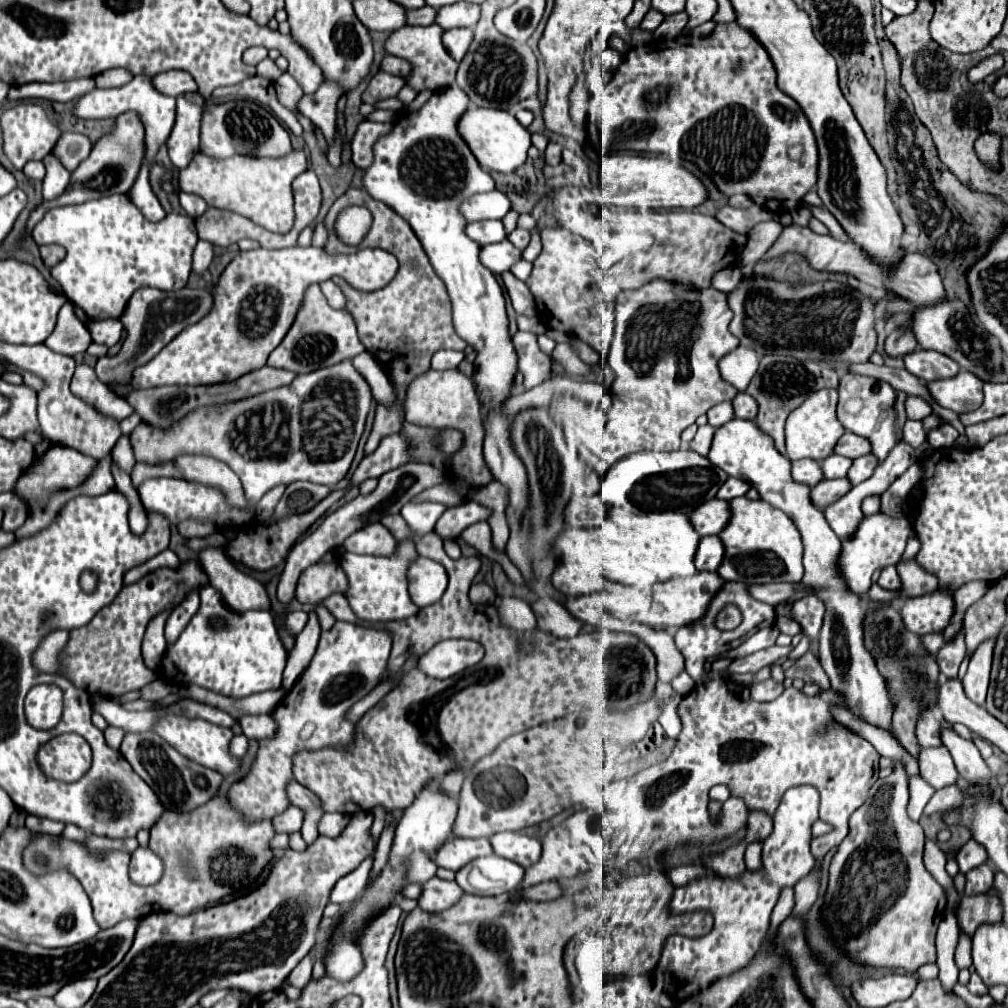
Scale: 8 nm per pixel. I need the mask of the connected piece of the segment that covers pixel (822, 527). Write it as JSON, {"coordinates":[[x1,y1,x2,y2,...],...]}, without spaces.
{"coordinates":[[732,419,726,425,718,427,714,433,712,449,708,459,724,469,730,477,740,477,748,481,758,493,760,499,770,503,772,507,784,511,794,525,800,529,804,543,804,577,802,583,820,597,826,605,824,627,820,631,820,663,830,677,830,683,836,691,846,695,850,711,858,717,864,717,868,723,878,725,890,731,890,707,886,697,886,683,880,675,872,653,864,645,864,617,866,611,860,603,860,597,852,593,844,575,840,573,840,551,842,545,838,537,832,533,824,513,810,501,810,487,800,485,792,479,790,459,784,457,776,447,774,439,762,429,756,427,754,421,748,419]]}

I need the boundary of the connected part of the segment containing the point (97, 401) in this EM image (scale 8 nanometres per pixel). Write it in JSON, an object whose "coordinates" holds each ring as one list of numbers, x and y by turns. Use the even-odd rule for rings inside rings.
{"coordinates":[[88,365,76,367,70,390,84,403,92,405,96,411,100,411,102,415,112,417,116,421,122,421,134,413,134,409,122,397,118,397,112,389,108,389,104,383,98,381,94,369]]}

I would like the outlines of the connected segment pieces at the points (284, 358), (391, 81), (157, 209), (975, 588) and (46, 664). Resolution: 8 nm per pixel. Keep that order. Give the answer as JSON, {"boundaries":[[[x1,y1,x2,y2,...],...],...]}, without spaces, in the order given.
{"boundaries":[[[314,283,306,289,302,305,298,309,298,315,284,337,284,341,270,353,268,363,272,367,288,369,294,373,310,373,328,365,336,365,338,361,352,359,358,353,366,351,362,341,356,335,356,325,354,319,348,311,336,311,326,303,326,297,320,291,320,285]],[[378,71,372,77,372,81,368,83,366,91,362,93,362,103,374,103,374,101,386,99,386,97,396,97,404,85,406,85,404,77,398,77,398,75,386,73,386,71]],[[146,151,146,161,140,169,140,175,134,183,134,189,130,191,132,193,132,203,142,211,142,215,148,219,148,221,162,221,166,217,166,211,162,209,158,197,154,195,152,191,152,185,150,185,150,163,154,161,158,151]],[[970,581,966,585,962,585,956,593,954,593,954,615,950,619,950,625,946,627,946,641,952,639,956,635,956,631,962,627,962,617,964,611,968,609,968,605,972,605,974,601,978,601,986,591,988,591,988,583,984,581]],[[68,631,50,633,40,643,40,649,36,649,34,661,36,661,38,669,58,675,58,671,60,671,60,655,62,655,62,649,66,647,66,643,68,643]]]}

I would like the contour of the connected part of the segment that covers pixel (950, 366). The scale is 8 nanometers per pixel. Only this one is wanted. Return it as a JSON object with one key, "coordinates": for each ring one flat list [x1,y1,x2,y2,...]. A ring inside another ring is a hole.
{"coordinates":[[916,349,914,353,904,355,902,361,910,373,914,373,924,381,934,381,938,377,954,377,960,369,956,361,952,361,944,353,924,349]]}

